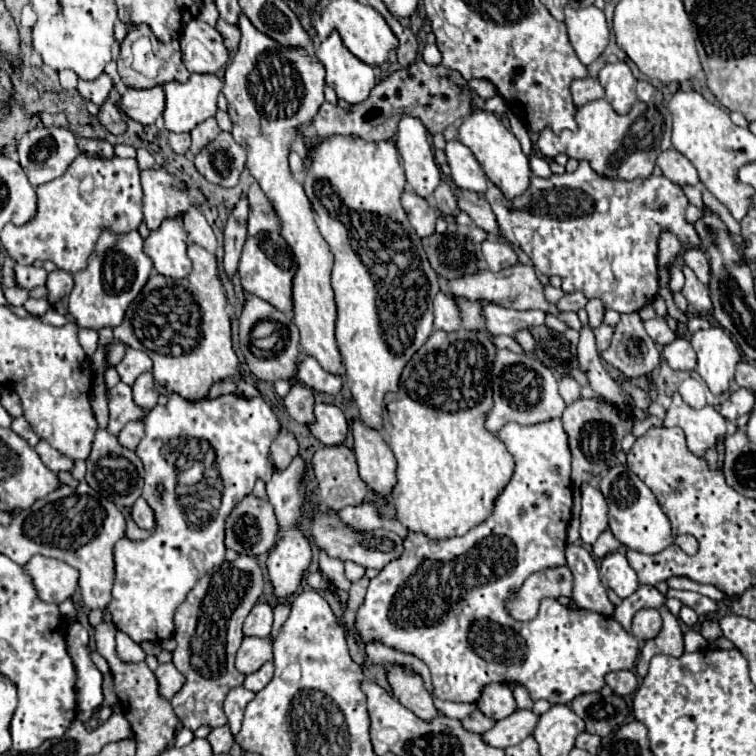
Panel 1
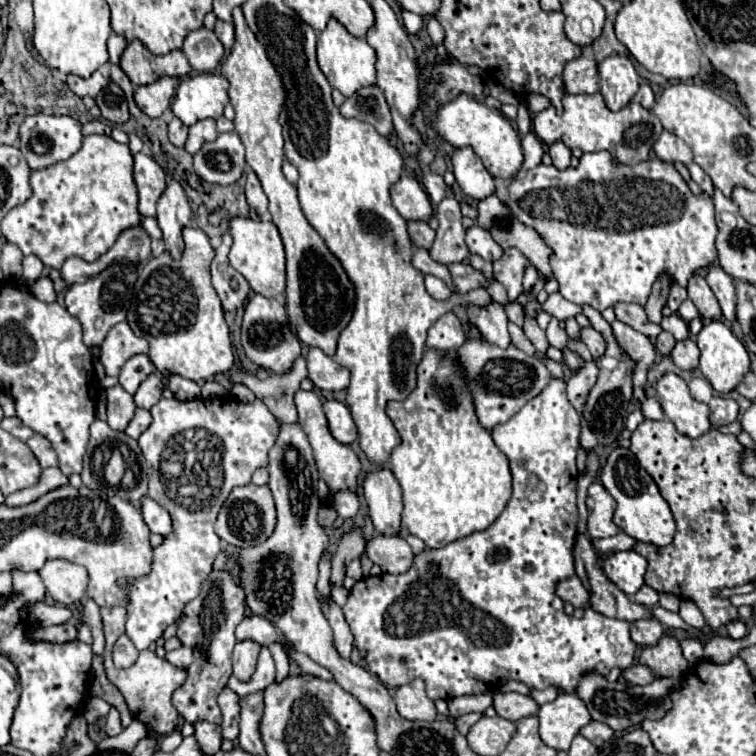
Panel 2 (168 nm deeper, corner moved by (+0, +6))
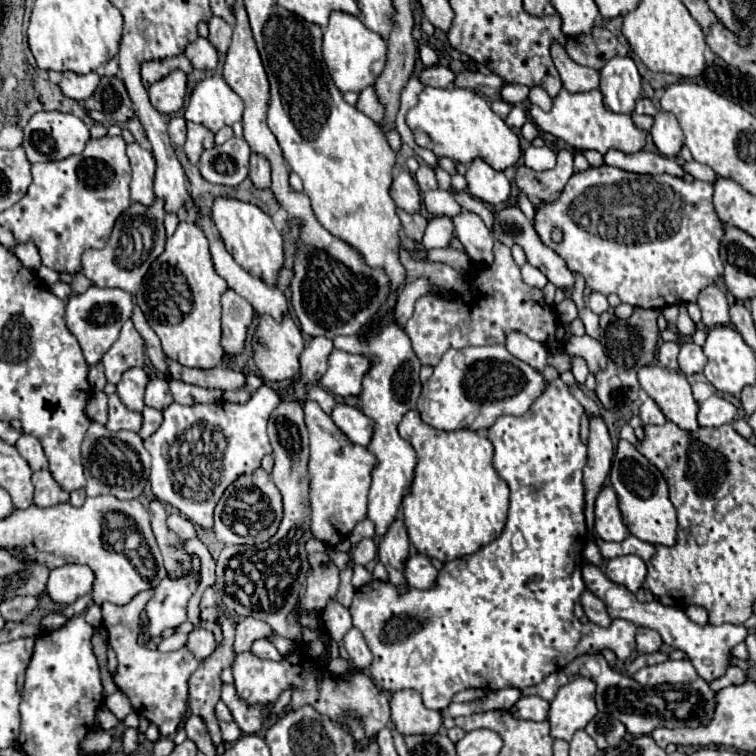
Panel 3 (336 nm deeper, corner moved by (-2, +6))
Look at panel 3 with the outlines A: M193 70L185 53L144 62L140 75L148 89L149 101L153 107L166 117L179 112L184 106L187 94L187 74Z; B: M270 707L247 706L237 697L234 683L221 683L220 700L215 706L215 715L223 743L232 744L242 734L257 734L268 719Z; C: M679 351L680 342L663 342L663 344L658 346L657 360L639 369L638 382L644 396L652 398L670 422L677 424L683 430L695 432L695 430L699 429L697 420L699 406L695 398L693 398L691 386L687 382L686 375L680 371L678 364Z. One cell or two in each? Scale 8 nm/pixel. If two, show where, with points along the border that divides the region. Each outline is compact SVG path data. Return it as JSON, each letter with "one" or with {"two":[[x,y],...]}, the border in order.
{"A":{"two":[[186,74],[181,69],[175,69],[155,81],[148,89]]},"B":{"two":[[220,700],[224,703],[231,718],[238,725],[242,733]]},"C":{"two":[[656,360],[660,365],[671,371],[680,371]]}}

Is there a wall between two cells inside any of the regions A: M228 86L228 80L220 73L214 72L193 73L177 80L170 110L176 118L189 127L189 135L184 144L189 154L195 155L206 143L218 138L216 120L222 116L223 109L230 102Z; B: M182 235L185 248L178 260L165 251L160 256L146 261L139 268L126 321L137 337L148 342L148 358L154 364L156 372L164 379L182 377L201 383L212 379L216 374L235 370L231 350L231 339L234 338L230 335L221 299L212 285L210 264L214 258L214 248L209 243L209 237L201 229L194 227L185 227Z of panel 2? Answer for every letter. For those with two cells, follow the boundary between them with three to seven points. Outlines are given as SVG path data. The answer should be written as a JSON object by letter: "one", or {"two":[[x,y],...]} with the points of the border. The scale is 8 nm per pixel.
{"A":{"two":[[215,121],[211,117],[198,119],[190,127]]},"B":"one"}

